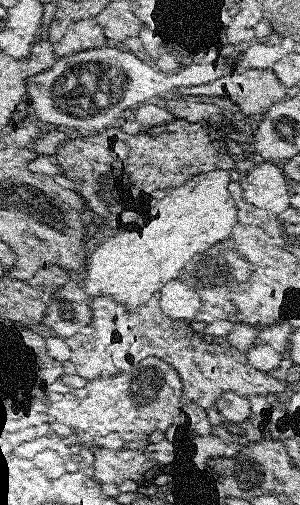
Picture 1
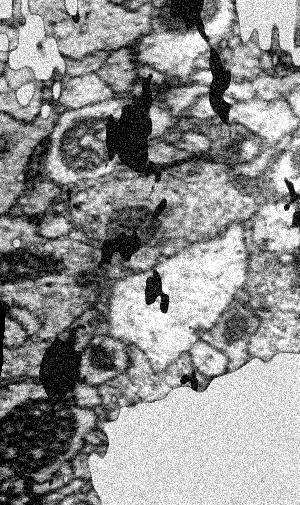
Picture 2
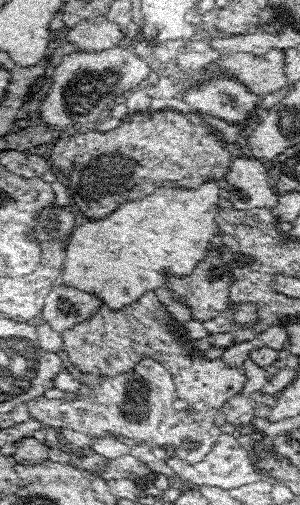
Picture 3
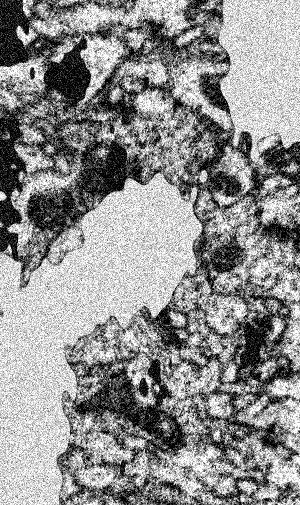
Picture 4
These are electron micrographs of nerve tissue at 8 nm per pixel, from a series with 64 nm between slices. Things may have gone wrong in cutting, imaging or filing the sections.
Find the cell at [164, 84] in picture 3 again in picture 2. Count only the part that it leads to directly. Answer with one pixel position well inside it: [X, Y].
[193, 142]

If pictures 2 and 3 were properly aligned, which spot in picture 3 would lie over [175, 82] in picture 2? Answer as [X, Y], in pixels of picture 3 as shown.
[162, 35]

